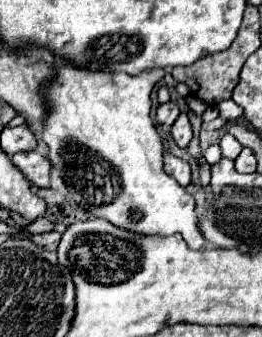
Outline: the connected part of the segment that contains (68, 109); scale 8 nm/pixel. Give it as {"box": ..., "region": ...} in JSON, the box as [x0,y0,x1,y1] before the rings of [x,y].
{"box":[43,63,207,249],"region":[[[63,63],[57,67],[55,79],[45,89],[51,111],[43,125],[43,141],[49,145],[49,159],[55,163],[55,167],[59,167],[69,193],[85,211],[107,219],[115,227],[129,233],[161,237],[181,233],[189,247],[207,249],[207,241],[199,229],[199,217],[195,213],[195,199],[171,175],[165,173],[161,135],[149,115],[149,95],[153,85],[163,79],[163,75],[163,69],[149,69],[139,75],[85,73],[85,69],[73,69],[73,65]]]}

